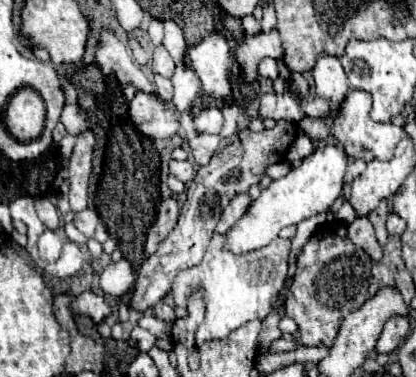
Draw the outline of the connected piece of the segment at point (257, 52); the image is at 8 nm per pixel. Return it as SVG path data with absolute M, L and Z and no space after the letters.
M271 30L269 34L257 34L257 36L247 36L239 48L235 50L235 60L239 64L239 76L245 82L257 80L257 64L261 58L271 56L275 60L283 58L283 46L277 30Z

